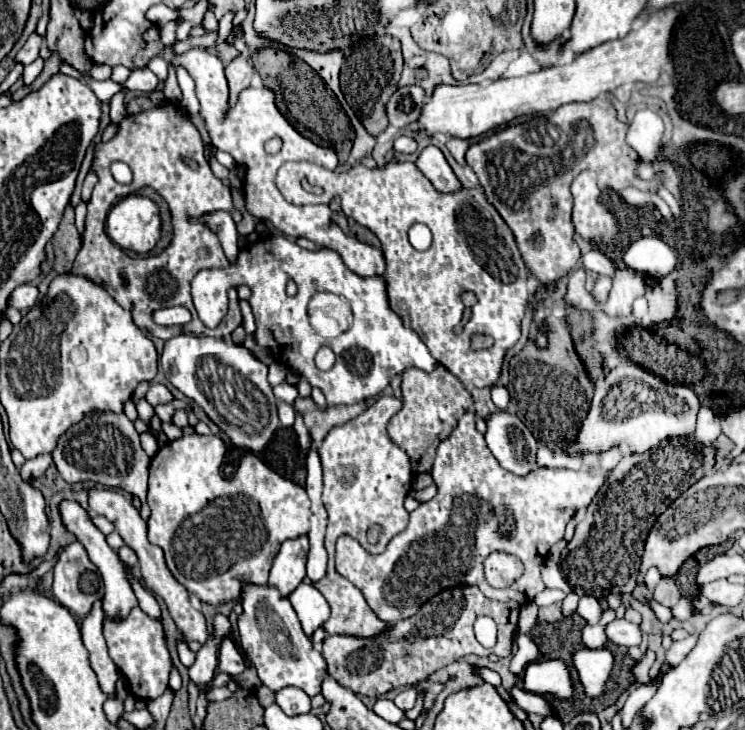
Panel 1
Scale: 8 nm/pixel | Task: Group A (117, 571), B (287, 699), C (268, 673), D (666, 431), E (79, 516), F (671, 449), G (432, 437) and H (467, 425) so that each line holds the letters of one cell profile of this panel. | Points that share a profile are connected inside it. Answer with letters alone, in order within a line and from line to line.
A E
B
C
D
F
G
H

